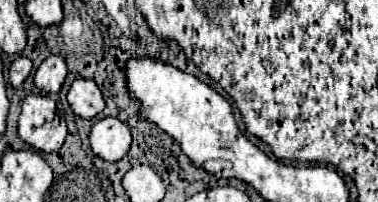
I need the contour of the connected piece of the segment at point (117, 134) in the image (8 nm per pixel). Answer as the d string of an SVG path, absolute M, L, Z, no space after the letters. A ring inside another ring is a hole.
M102 118L90 130L92 152L108 162L122 160L132 144L130 128L118 118Z

